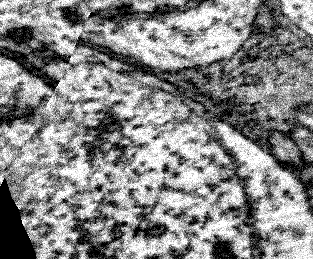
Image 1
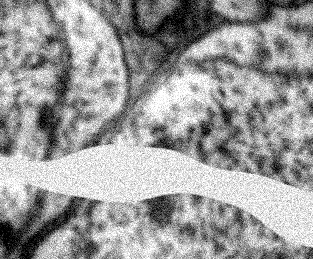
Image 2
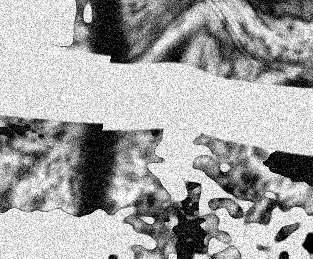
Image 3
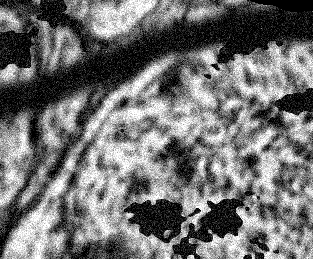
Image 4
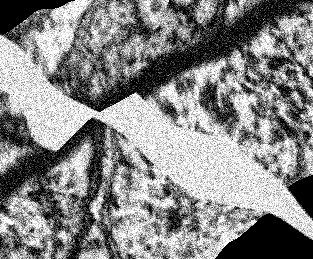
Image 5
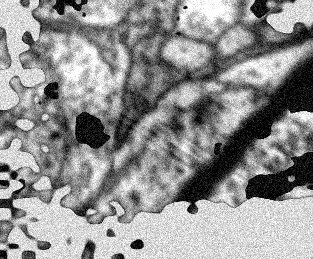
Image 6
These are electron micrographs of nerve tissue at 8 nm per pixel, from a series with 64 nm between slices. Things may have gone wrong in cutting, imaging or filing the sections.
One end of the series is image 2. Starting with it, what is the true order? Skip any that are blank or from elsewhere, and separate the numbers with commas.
2, 1, 3, 5, 4, 6

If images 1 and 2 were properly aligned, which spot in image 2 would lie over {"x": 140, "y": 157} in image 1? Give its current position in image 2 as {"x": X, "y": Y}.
{"x": 204, "y": 130}

